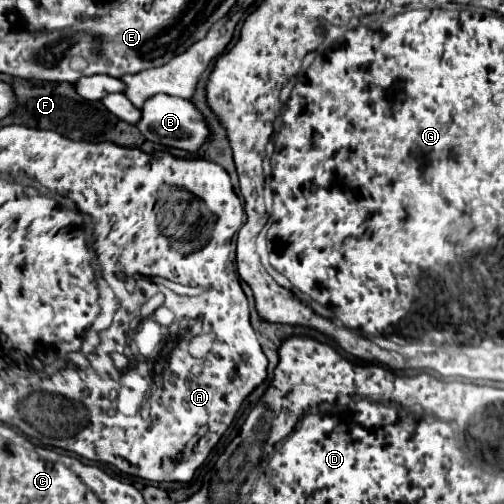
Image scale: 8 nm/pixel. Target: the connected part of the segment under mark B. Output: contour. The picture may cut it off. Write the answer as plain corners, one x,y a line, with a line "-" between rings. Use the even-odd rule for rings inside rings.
157,94
145,100
145,104
141,106
141,120
135,126
149,142
161,144
165,148
181,148
187,152
197,152
199,146
209,136
209,128
201,112
197,112
189,100
167,96
167,94

